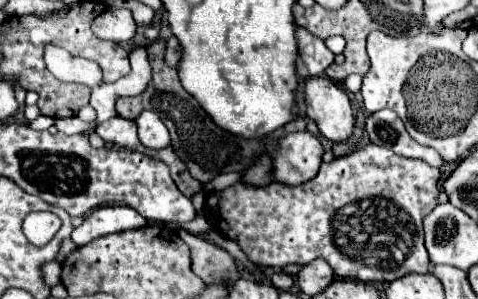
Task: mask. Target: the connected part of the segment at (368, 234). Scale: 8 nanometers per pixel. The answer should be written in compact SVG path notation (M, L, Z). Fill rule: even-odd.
M370 143L362 149L356 149L354 153L346 155L346 157L334 159L332 163L322 163L320 173L314 179L310 179L306 183L300 183L300 185L270 183L270 185L264 185L264 187L254 187L254 185L248 185L248 183L236 183L236 185L230 185L230 187L222 189L222 191L212 191L212 193L206 195L204 215L206 215L206 219L210 221L210 225L214 229L218 229L222 235L232 239L234 243L238 243L242 247L242 251L246 253L246 257L254 265L264 265L264 267L286 267L290 263L306 265L306 263L314 261L316 257L322 257L322 259L328 261L334 275L338 275L340 279L360 279L364 283L390 283L390 281L400 279L408 273L428 273L430 271L430 259L428 259L428 251L424 247L422 219L436 207L436 195L440 193L438 181L440 181L440 171L436 167L430 167L428 163L424 163L420 159L404 159L400 155L394 155L392 151L386 151L386 147L376 147L376 145Z

